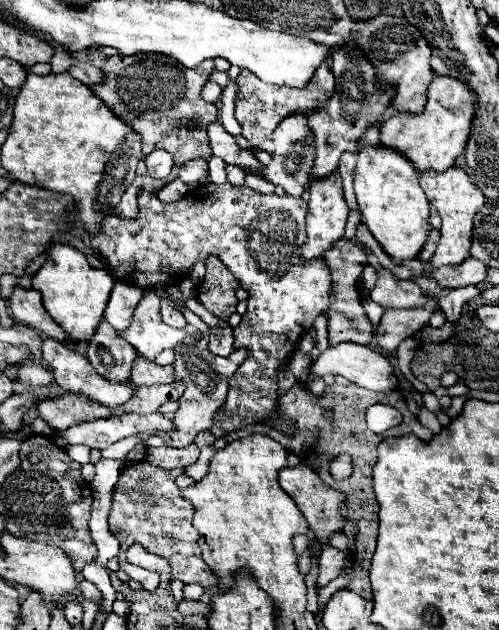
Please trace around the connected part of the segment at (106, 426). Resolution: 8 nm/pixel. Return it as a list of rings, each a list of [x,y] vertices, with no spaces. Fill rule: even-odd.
[[[126,413],[120,417],[108,417],[108,419],[96,419],[86,421],[76,427],[70,427],[68,431],[58,431],[66,443],[82,443],[92,449],[106,449],[108,445],[120,441],[122,437],[148,433],[148,431],[174,431],[174,423],[164,419],[162,413],[150,413],[150,415],[136,415]]]

